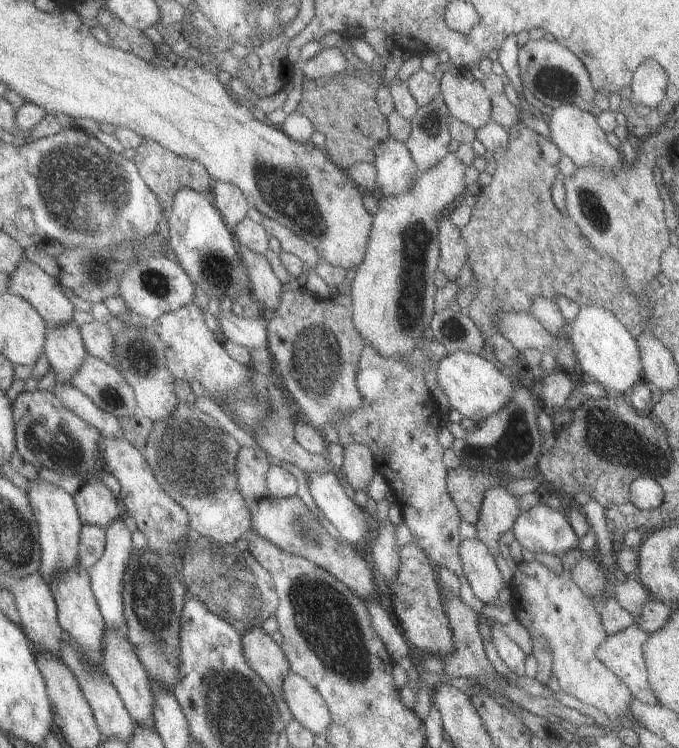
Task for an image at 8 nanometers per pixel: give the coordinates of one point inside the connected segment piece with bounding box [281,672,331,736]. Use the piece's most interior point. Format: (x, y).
(307, 707)

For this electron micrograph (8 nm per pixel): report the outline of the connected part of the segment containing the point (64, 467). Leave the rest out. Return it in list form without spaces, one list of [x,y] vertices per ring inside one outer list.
[[[33,390],[21,392],[11,406],[15,422],[15,446],[21,458],[33,466],[49,468],[59,474],[87,474],[101,466],[101,434],[97,428],[85,424],[77,414],[61,404],[61,398],[53,392]]]

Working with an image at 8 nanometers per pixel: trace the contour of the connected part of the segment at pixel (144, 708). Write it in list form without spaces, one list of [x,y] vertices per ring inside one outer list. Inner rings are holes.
[[[105,632],[105,636],[103,636],[103,662],[101,664],[103,664],[103,674],[109,678],[109,682],[117,690],[117,694],[119,694],[127,714],[131,716],[135,728],[151,728],[153,730],[153,726],[155,726],[155,722],[153,722],[155,698],[153,698],[151,678],[147,676],[145,668],[141,666],[141,662],[133,654],[133,646],[129,644],[129,640],[117,632]]]

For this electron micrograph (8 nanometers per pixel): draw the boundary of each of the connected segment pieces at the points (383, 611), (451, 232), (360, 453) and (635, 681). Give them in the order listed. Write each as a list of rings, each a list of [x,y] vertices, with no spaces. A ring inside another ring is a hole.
[[[383,600],[381,602],[365,602],[365,604],[367,604],[367,612],[371,616],[371,628],[383,640],[385,650],[391,656],[391,662],[399,664],[401,658],[409,656],[409,650],[411,650],[409,642],[405,640],[403,632],[399,632],[397,626],[387,616],[389,608],[387,608],[387,604]]]
[[[447,214],[439,218],[439,260],[437,270],[447,276],[449,282],[459,282],[459,268],[467,262],[467,244],[461,238],[461,228],[457,228]]]
[[[349,442],[343,446],[343,466],[339,470],[339,478],[343,478],[343,482],[347,482],[355,492],[365,490],[375,472],[375,458],[365,444]]]
[[[633,622],[631,626],[627,626],[627,630],[621,630],[621,632],[613,634],[613,636],[607,636],[603,640],[603,644],[597,646],[597,652],[595,654],[597,654],[597,660],[605,668],[609,668],[629,688],[633,700],[643,702],[643,704],[649,704],[649,706],[657,706],[659,702],[657,702],[655,694],[653,694],[653,690],[651,690],[651,686],[647,682],[647,668],[645,668],[645,660],[643,660],[643,644],[647,642],[647,638],[649,638],[649,632],[641,630]]]

